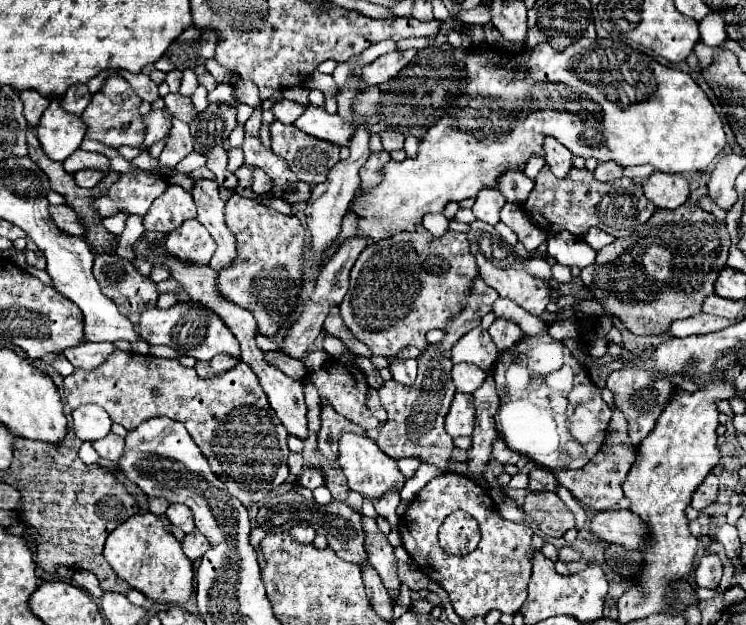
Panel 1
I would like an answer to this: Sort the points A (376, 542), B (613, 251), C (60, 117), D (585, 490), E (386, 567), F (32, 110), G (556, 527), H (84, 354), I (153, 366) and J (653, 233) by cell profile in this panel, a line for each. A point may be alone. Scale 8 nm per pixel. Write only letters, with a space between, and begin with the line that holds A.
A E
B J
C
D
F
G
H
I

